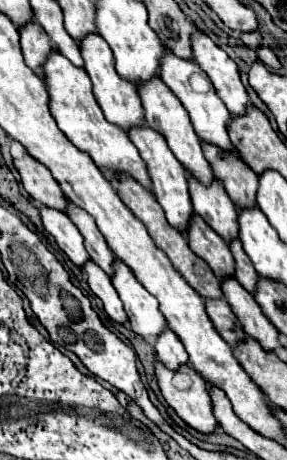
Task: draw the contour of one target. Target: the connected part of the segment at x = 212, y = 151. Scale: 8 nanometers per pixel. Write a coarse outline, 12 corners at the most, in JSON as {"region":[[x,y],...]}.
{"region":[[203,143],[213,175],[237,209],[257,207],[257,175],[233,153]]}

